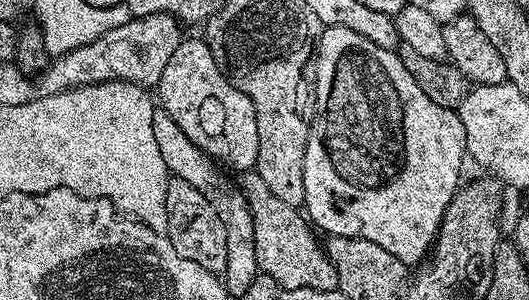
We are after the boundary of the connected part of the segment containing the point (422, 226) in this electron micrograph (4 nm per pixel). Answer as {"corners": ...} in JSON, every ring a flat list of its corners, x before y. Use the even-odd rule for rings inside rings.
{"corners":[[326,27,317,37,315,68,316,64,315,111,313,125,307,138,307,158,303,162,303,190,305,191,303,208,312,227,322,228,329,236,350,236,375,242,375,246,383,246,387,254,395,254,395,258,402,260,406,266,420,265,428,257,433,242,437,238,439,226,443,222,443,214,463,180,461,163,467,160,467,153,463,124,460,122,458,113,454,109,439,106,439,102,431,102,431,98,427,98,427,94,419,90,419,82,415,82,415,78,407,74,407,66,403,66,401,57,396,51,383,49,382,46,377,46,363,34,357,34,353,30]]}

